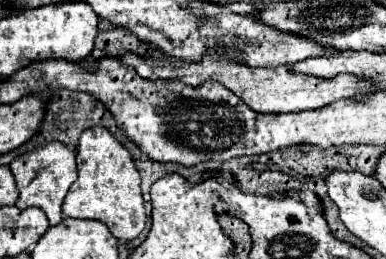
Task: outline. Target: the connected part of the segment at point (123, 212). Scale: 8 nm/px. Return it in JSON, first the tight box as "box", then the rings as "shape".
{"box":[64,126,146,240],"shape":[[[92,126],[80,136],[76,164],[78,178],[70,186],[70,192],[64,200],[64,216],[98,220],[108,226],[114,238],[134,240],[146,226],[146,212],[140,192],[140,174],[128,150],[104,126]]]}

